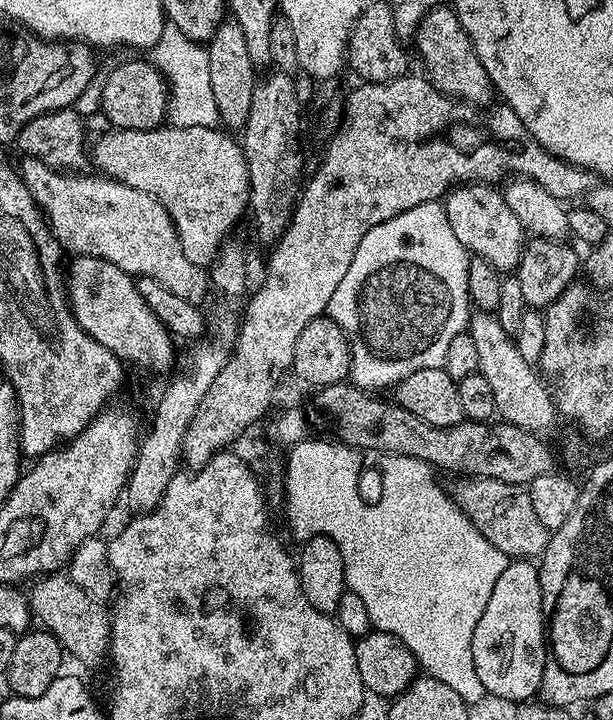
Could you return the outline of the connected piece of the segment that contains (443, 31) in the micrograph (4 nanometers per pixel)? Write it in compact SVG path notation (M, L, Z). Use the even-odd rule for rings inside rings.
M441 6L430 10L430 14L426 14L426 18L422 18L418 26L414 43L420 51L420 60L424 63L423 71L426 73L426 79L437 90L477 106L488 106L493 103L494 89L490 74L486 74L486 66L478 62L478 54L466 30L462 30L462 22L458 22L454 9L450 6Z

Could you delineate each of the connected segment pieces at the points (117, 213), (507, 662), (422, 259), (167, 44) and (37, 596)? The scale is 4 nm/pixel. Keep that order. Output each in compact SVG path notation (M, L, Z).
M29 156L19 162L23 187L36 201L37 209L48 215L48 224L61 246L69 248L72 254L114 262L114 266L134 278L154 278L178 298L200 302L210 292L209 273L182 254L174 222L158 198L103 174L80 176L84 174L57 170Z
M516 558L502 570L490 602L474 626L472 657L478 682L489 697L528 702L539 693L546 651L546 613L542 606L539 567L531 559Z
M440 202L414 206L414 210L406 210L374 226L374 230L358 242L358 250L354 250L354 258L342 282L338 282L338 290L334 290L326 313L348 337L352 353L351 383L365 390L391 389L414 370L444 366L450 342L467 329L470 319L469 259L470 254L462 242L458 242L454 230L450 230L450 218L446 218Z
M166 26L160 35L160 41L152 45L150 59L156 65L164 81L168 83L168 115L173 128L186 126L206 126L214 128L220 124L218 102L214 102L214 90L210 90L210 62L208 50L203 43L186 38L182 30Z
M64 574L37 579L31 588L30 607L33 617L39 623L41 620L44 623L41 625L60 639L65 653L72 655L73 652L84 664L100 664L103 660L105 663L112 643L112 617L109 609L101 601L86 594L82 586Z

